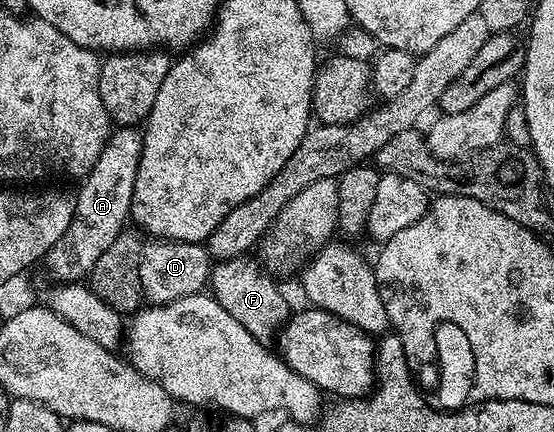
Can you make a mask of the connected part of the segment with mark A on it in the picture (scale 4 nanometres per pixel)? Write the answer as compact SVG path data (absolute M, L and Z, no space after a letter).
M120 127L108 138L101 156L82 179L81 188L75 194L74 218L69 228L47 253L45 265L56 277L56 281L64 283L86 279L97 259L122 233L130 215L132 196L135 194L142 147L142 133L134 127Z

